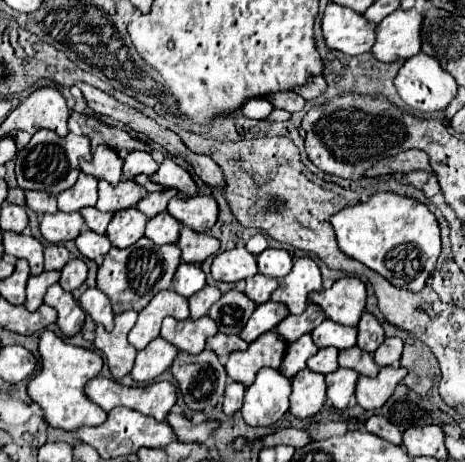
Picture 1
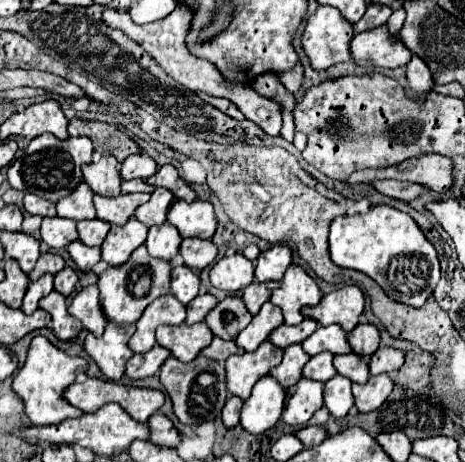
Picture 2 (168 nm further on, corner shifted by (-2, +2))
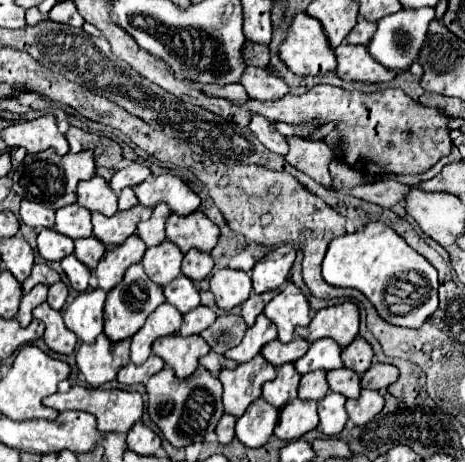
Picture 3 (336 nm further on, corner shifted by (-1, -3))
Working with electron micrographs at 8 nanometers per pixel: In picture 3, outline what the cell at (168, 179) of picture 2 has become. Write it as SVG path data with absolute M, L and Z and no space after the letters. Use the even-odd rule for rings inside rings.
M160 174L154 180L144 180L142 184L134 186L134 192L140 204L156 206L158 202L166 202L178 216L192 214L200 206L200 198L172 174Z

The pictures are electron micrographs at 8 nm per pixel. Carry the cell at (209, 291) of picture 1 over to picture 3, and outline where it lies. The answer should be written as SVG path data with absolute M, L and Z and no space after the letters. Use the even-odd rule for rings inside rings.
M198 306L192 312L184 314L184 322L182 322L182 336L190 336L190 334L200 334L202 330L206 330L212 322L216 320L216 314L212 308L208 306Z

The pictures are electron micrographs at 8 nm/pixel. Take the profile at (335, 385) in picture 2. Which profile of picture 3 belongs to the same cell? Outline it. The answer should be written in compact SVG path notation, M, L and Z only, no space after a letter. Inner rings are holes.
M330 392L326 394L320 402L318 402L318 414L320 414L320 424L318 428L326 434L326 436L336 436L346 420L348 420L348 414L346 414L346 408L344 408L344 402L346 398L336 394L336 392Z

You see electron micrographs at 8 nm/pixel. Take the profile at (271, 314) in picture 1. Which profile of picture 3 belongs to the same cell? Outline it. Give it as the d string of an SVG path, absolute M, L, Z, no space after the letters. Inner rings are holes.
M260 314L256 318L256 324L250 326L242 338L242 342L234 348L230 348L224 356L232 358L236 362L248 362L252 360L266 342L276 340L276 324L272 324L272 320L268 320L264 314Z

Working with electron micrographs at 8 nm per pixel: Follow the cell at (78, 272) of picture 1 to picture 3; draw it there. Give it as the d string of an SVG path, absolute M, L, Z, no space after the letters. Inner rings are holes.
M56 282L50 286L50 292L48 292L48 304L54 308L54 310L62 310L64 304L66 304L66 298L68 298L68 288L64 282Z

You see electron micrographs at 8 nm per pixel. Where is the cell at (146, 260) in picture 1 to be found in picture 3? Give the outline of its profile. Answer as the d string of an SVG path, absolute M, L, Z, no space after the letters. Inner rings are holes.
M134 264L132 268L128 268L124 280L116 288L112 288L112 292L106 294L104 334L110 340L132 338L142 328L142 324L146 322L150 312L156 306L160 306L162 302L164 302L164 288L160 288L158 284L152 284L152 280L148 280L148 274L144 272L142 264Z

